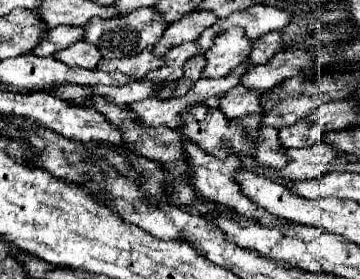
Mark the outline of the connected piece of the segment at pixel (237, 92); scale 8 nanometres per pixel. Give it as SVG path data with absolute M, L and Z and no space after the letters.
M241 84L231 88L227 94L219 98L219 110L229 118L229 120L239 120L241 116L247 114L257 114L259 110L259 94L255 90L247 90Z

